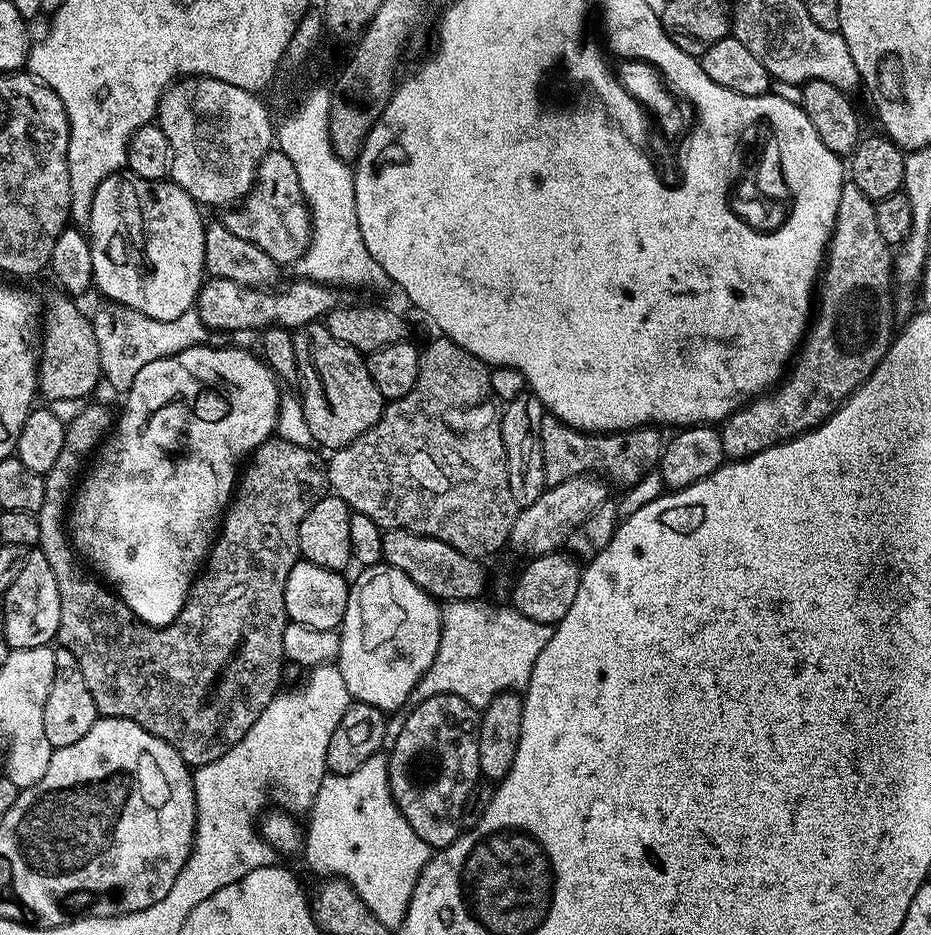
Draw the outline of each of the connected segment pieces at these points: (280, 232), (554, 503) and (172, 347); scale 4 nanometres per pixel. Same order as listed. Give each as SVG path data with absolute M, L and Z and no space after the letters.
M279 150L264 155L252 191L239 201L235 210L225 212L228 213L222 216L222 223L226 230L238 234L238 238L246 238L246 242L254 242L258 250L270 254L270 258L274 258L274 262L281 266L295 265L300 261L312 241L312 211L308 209L302 194L298 170L294 170L290 158L286 158L286 154Z
M592 474L575 476L561 484L545 487L538 502L517 511L510 537L511 547L521 548L528 558L545 556L563 549L570 534L574 534L574 530L578 530L578 526L586 522L589 514L598 510L598 506L602 506L604 500L609 499L608 491L610 491L609 485Z
M104 302L101 305L96 316L91 317L94 338L98 338L100 371L106 384L108 380L109 386L117 388L120 394L127 393L139 372L150 366L150 362L158 362L158 358L173 356L187 348L227 348L230 344L225 333L207 328L195 310L182 314L182 318L155 320L125 304Z

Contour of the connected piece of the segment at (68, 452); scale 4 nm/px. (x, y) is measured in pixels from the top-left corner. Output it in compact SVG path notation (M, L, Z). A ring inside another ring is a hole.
M92 404L82 409L72 421L67 421L58 462L43 473L44 501L36 516L40 535L38 550L46 554L46 562L50 562L50 570L54 570L54 582L58 582L60 625L56 640L59 647L74 654L100 716L126 718L142 726L142 730L165 740L189 766L209 764L214 758L222 758L230 746L244 737L246 730L258 722L258 714L262 714L281 691L280 675L286 669L282 634L290 622L284 601L286 578L290 578L290 570L301 559L298 530L302 518L306 518L311 508L329 491L326 460L323 455L319 456L319 451L294 446L294 442L279 438L262 442L239 477L234 495L223 513L222 527L212 551L189 588L188 599L176 621L165 628L152 628L143 624L111 587L101 583L81 563L66 535L66 513L74 489L90 457L113 428L114 416L102 405Z

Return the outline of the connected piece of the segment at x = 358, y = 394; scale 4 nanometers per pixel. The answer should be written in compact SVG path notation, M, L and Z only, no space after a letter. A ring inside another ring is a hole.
M323 322L296 328L292 337L294 354L298 354L298 358L304 362L300 365L298 392L304 402L310 434L314 434L316 444L321 449L345 448L347 444L354 442L354 438L373 428L384 413L386 401L378 386L374 386L374 378L370 378L368 361L354 346L338 342L338 338L330 334ZM308 359L312 359L312 364L316 367L316 376L312 376Z

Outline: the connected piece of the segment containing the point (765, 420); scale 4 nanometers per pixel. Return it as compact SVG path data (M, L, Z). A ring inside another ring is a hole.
M851 182L845 183L838 202L836 228L828 239L826 259L818 281L818 303L814 308L814 319L782 382L764 395L749 399L719 425L722 450L729 461L748 460L762 450L784 444L795 436L801 436L803 432L812 431L829 420L841 404L867 382L894 339L897 324L896 300L892 297L892 288L894 252L878 230L876 205L870 198L866 198L866 194L862 194L862 190L858 190L858 186Z

